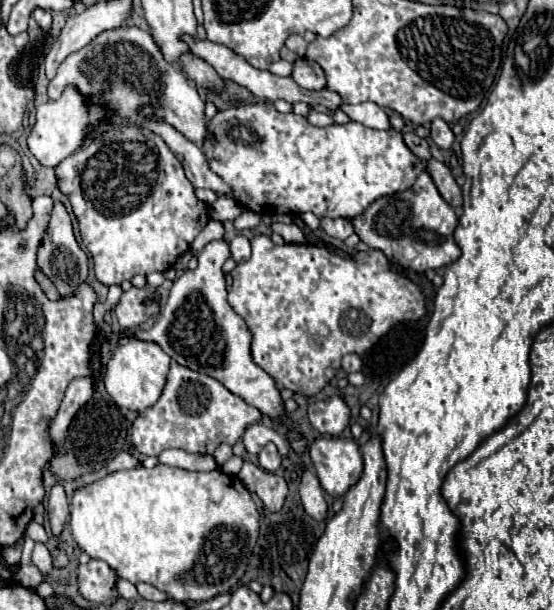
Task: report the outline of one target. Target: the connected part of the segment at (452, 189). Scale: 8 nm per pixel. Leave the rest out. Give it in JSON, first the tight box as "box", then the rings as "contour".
{"box":[427,158,463,208],"contour":[[[433,158],[427,160],[427,172],[431,174],[431,178],[433,178],[433,182],[435,182],[435,186],[445,202],[449,202],[453,208],[463,204],[461,188],[457,186],[457,182],[451,176],[451,170],[443,162],[433,160]]]}

